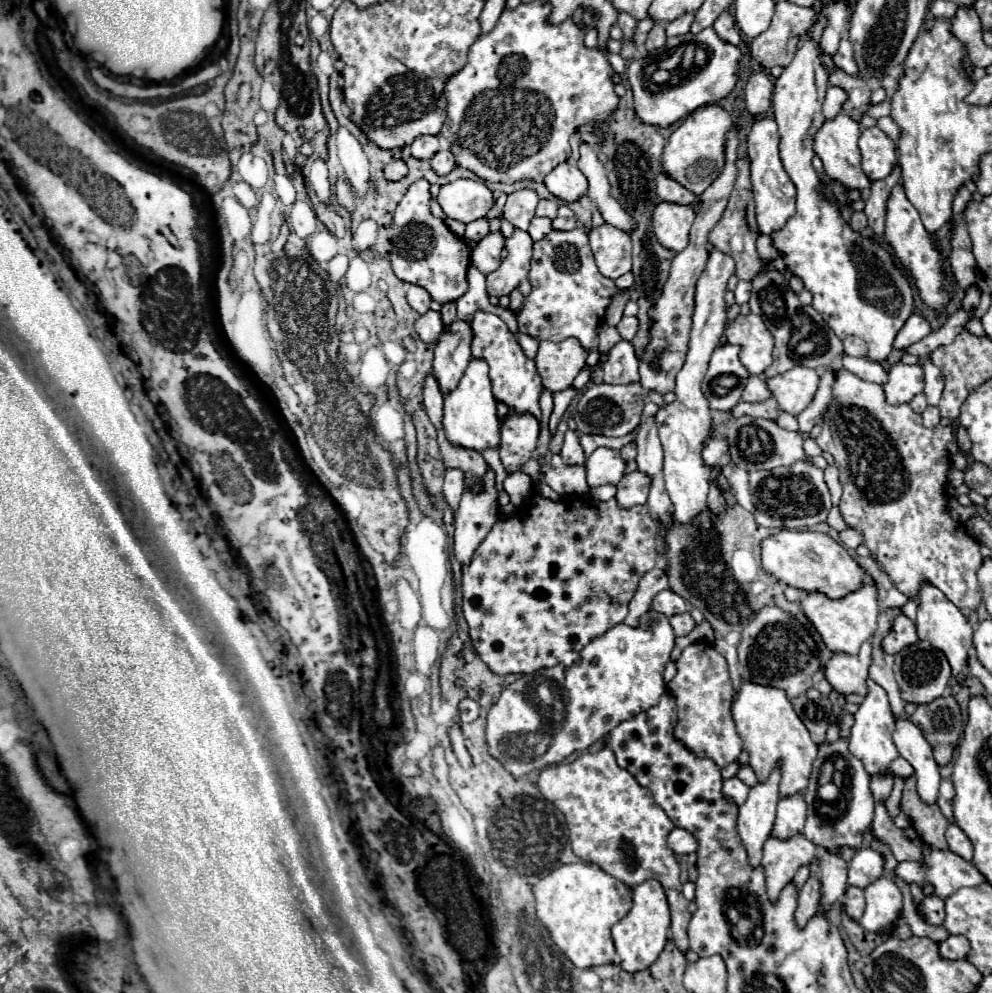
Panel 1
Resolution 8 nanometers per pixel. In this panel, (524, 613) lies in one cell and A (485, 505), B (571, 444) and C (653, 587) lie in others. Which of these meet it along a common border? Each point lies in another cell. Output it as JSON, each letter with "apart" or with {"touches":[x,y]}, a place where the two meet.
{"A":{"touches":[481,541]},"B":"apart","C":{"touches":[635,591]}}

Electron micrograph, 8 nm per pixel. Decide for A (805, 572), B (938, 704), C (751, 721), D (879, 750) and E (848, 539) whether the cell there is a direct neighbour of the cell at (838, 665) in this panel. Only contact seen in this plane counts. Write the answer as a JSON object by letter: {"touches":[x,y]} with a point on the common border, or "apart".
{"A":"apart","B":"apart","C":"apart","D":{"touches":[866,687]},"E":"apart"}

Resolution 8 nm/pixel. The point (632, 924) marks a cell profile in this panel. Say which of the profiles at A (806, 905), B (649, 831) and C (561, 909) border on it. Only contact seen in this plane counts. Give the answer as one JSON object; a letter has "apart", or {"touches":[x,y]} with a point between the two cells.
{"A":"apart","B":{"touches":[666,899]},"C":{"touches":[617,922]}}

